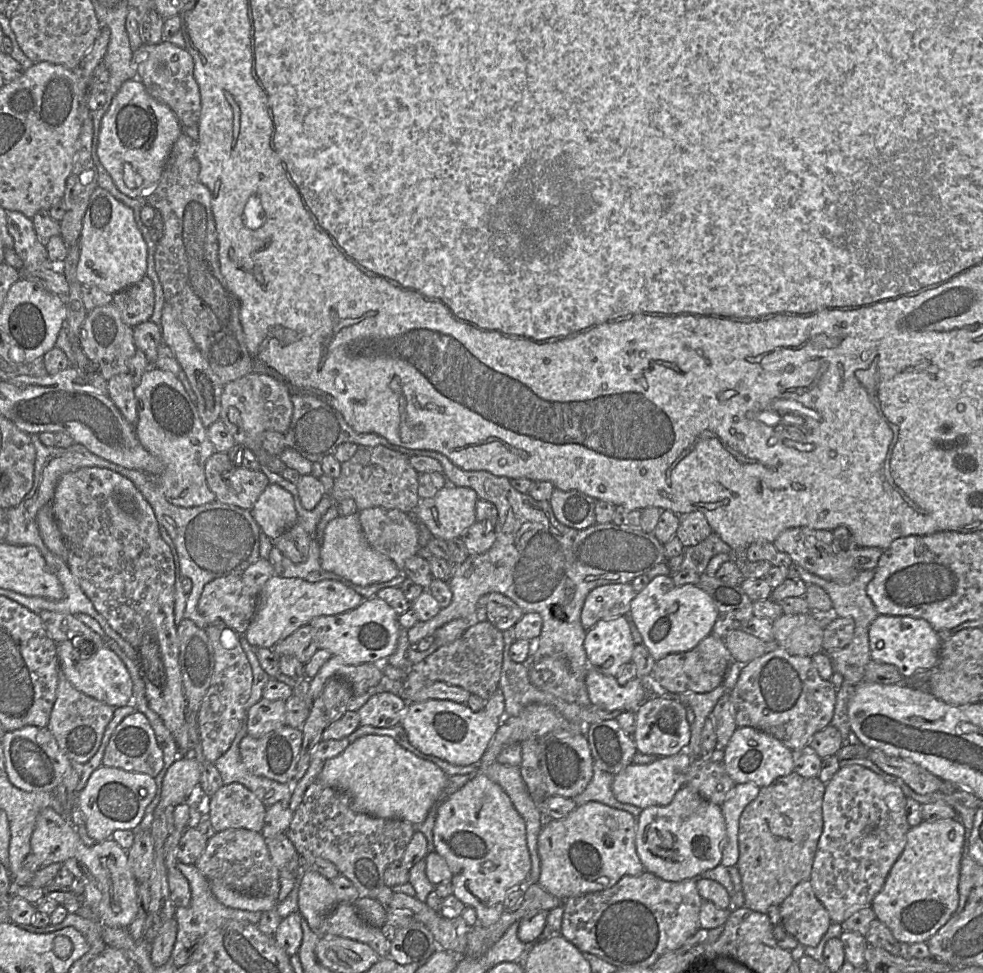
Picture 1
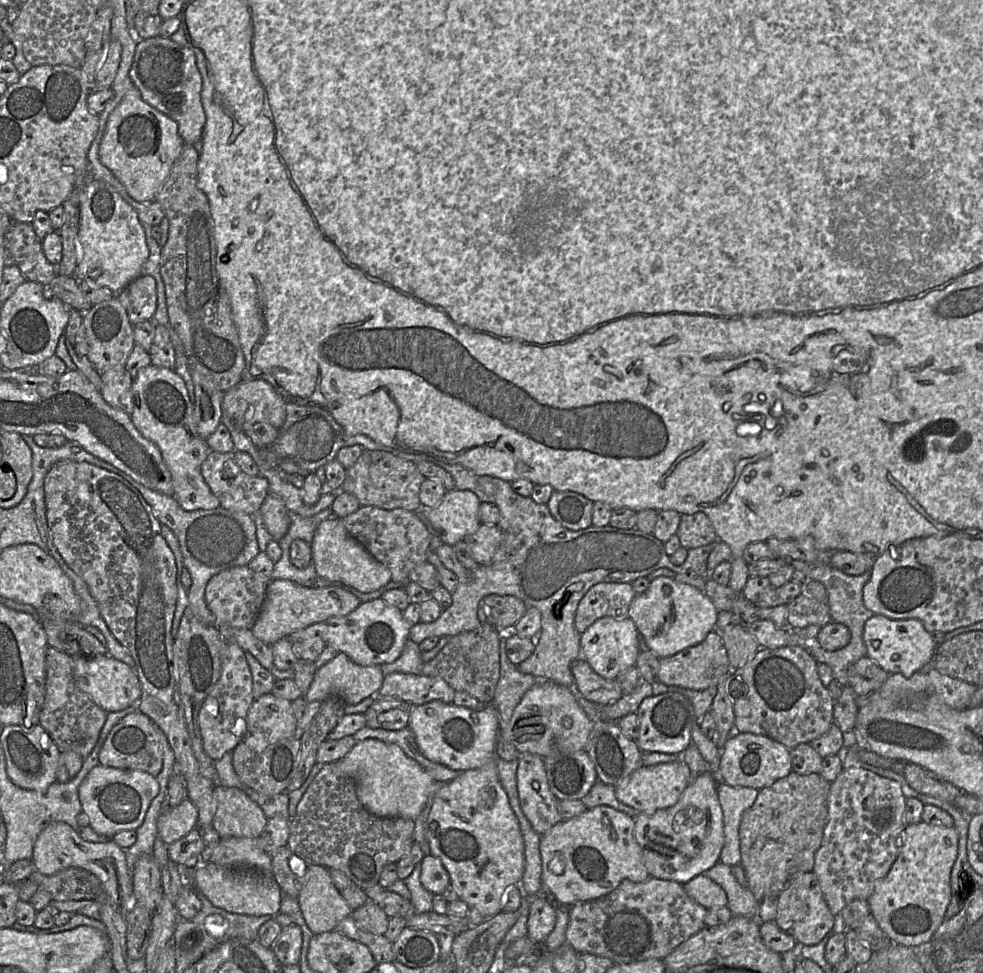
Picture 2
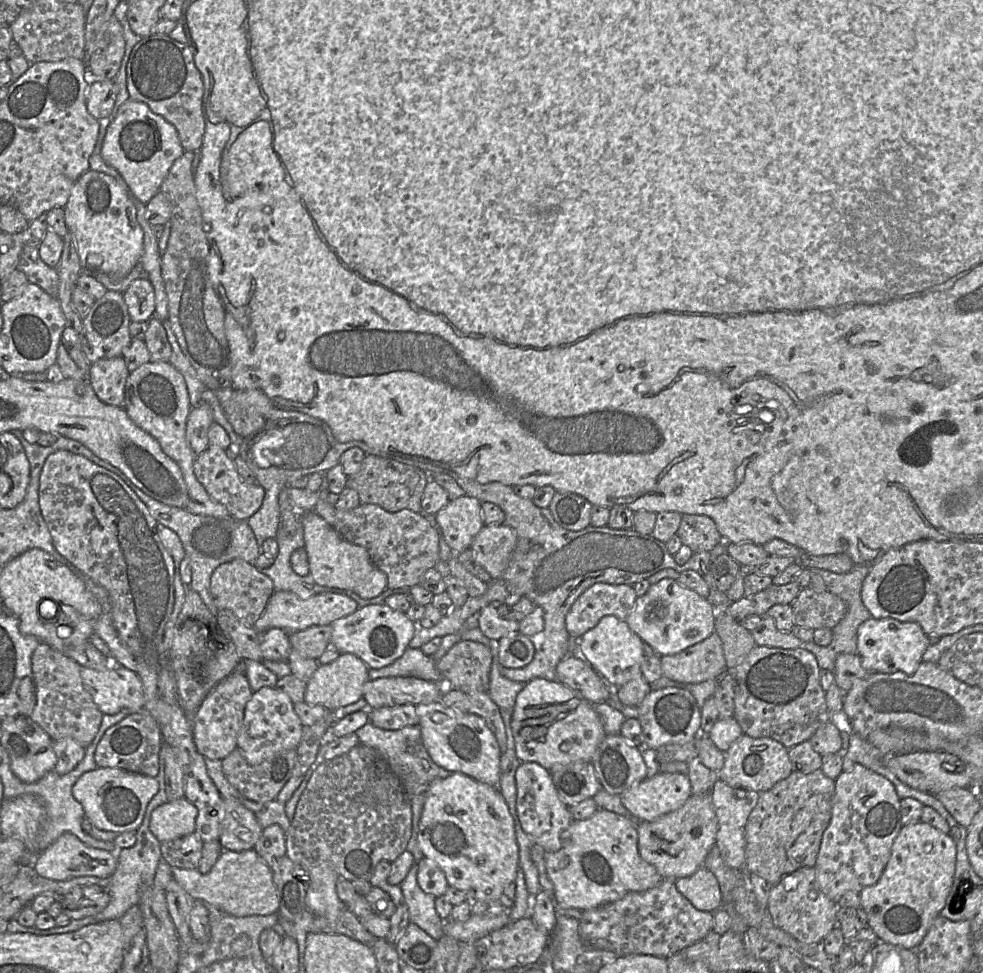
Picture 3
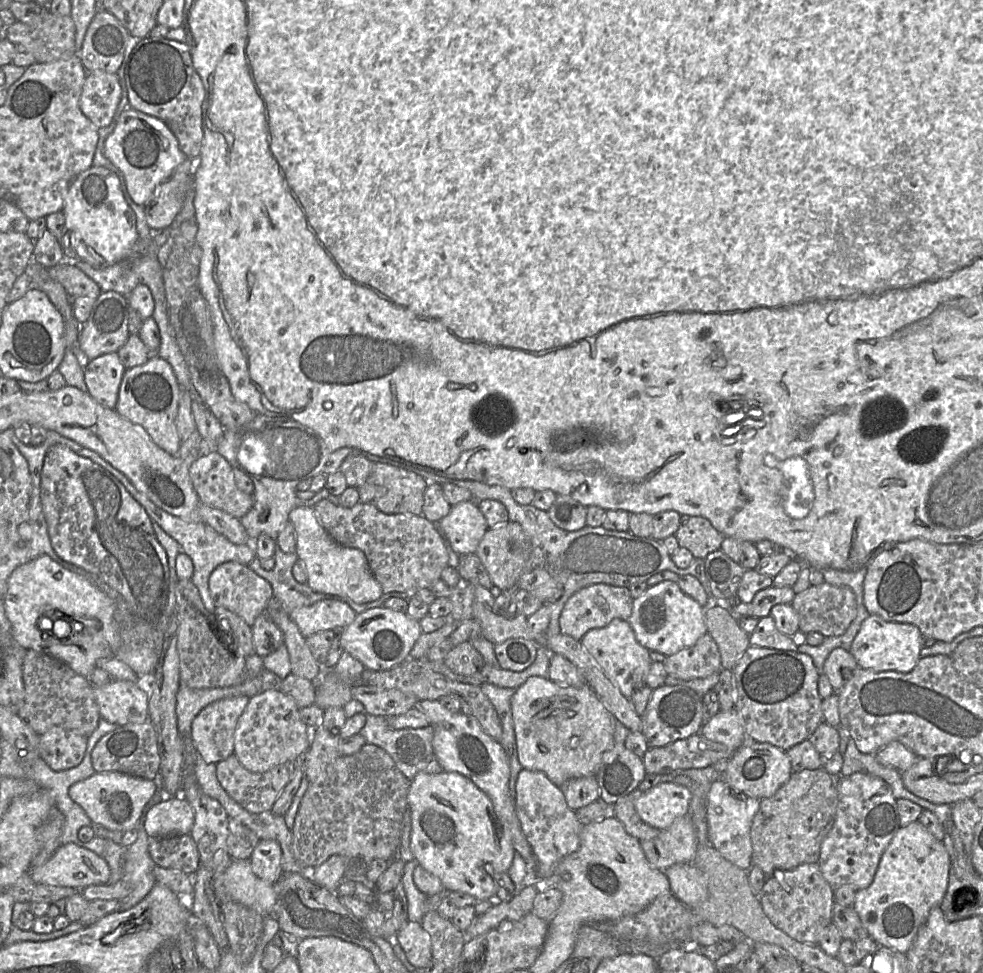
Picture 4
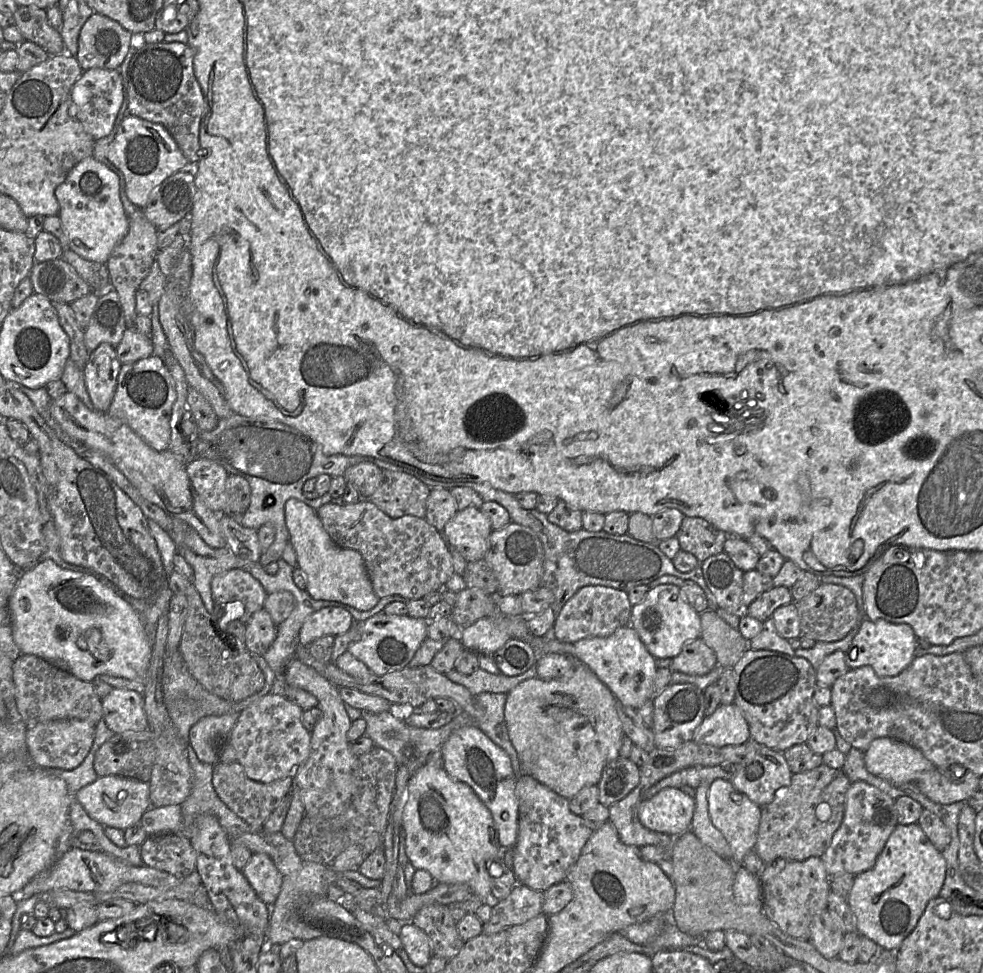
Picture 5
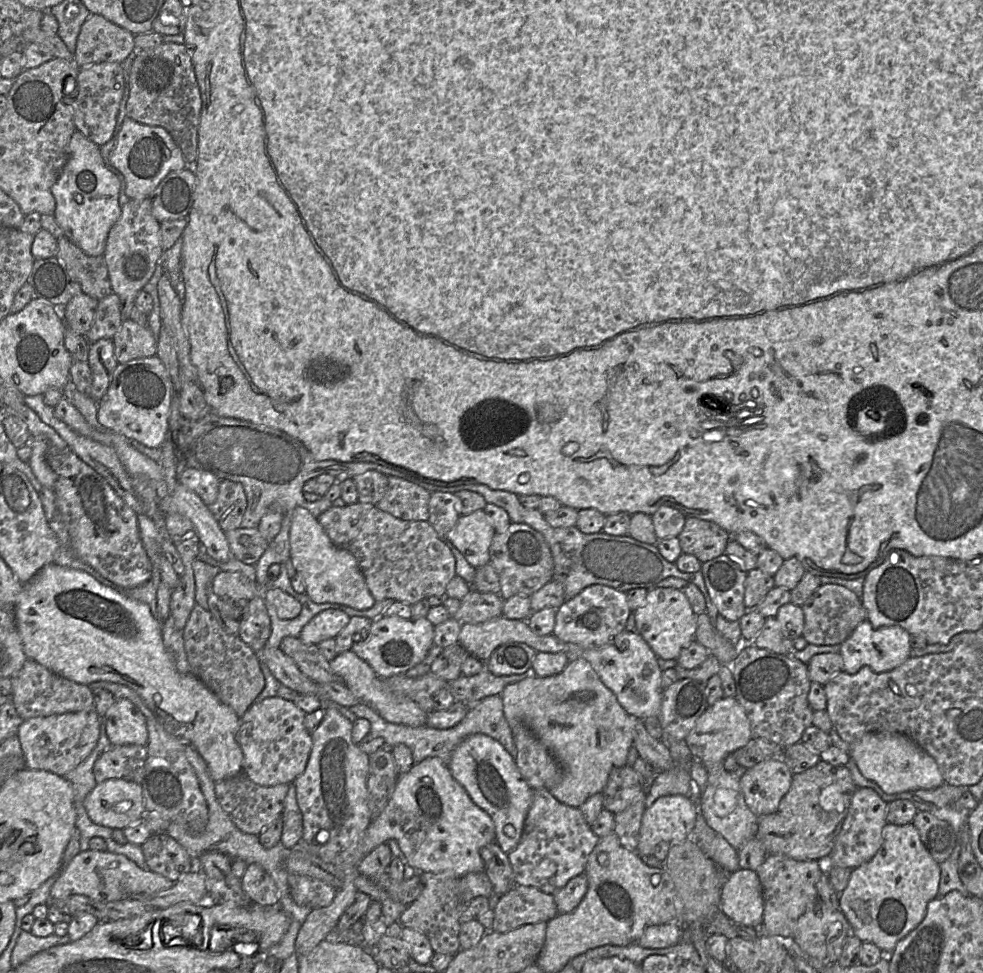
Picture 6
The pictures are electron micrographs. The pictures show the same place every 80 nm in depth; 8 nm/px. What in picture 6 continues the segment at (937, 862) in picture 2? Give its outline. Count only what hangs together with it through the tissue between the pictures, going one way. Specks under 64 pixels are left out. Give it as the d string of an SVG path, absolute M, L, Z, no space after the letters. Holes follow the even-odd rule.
M887 823L882 836L883 844L874 857L852 869L848 885L840 893L839 906L851 933L889 953L924 919L928 903L937 897L941 869L912 823Z

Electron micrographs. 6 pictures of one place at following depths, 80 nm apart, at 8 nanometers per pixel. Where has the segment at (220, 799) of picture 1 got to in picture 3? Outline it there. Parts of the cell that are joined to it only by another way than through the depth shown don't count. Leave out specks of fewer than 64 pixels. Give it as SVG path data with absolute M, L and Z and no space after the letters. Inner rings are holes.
M224 799L224 818L220 844L223 850L244 852L254 850L264 829L255 814L239 802Z

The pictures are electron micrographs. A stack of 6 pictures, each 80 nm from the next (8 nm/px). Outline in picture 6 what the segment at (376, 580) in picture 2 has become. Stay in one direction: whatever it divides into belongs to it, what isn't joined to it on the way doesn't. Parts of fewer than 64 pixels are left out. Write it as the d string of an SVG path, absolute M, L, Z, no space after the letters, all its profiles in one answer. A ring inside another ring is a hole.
M296 507L290 528L290 559L306 586L306 594L318 604L339 603L356 610L371 608L376 600L368 589L356 557L335 546L323 527L307 509Z

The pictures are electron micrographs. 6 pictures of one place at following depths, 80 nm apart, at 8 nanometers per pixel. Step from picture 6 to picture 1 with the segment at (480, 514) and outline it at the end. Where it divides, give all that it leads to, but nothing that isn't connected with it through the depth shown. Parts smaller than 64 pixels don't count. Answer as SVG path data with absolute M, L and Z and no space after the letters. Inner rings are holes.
M447 485L433 497L421 499L412 516L444 541L462 536L476 520L477 493L468 487Z

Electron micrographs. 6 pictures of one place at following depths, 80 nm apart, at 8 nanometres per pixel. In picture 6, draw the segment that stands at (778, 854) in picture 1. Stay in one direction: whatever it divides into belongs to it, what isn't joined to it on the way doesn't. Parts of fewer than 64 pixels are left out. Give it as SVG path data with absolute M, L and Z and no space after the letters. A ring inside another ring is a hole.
M820 760L810 769L794 774L790 789L778 809L759 817L757 838L768 854L781 854L795 860L826 861L848 814L855 785L849 768Z

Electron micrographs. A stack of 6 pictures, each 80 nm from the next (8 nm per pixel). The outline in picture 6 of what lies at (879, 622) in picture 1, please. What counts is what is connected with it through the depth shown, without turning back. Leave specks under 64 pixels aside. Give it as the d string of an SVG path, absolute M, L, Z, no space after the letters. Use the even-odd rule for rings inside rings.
M866 619L841 643L842 671L855 674L863 666L869 666L876 673L893 670L910 658L910 637L909 632L899 626L874 627Z

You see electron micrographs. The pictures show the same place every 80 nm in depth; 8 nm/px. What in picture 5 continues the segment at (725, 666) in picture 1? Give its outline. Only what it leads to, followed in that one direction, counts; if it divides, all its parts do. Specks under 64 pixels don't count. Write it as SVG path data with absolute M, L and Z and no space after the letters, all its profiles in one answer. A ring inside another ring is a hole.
M699 637L685 644L681 652L672 659L670 668L689 675L705 675L717 665L714 650Z

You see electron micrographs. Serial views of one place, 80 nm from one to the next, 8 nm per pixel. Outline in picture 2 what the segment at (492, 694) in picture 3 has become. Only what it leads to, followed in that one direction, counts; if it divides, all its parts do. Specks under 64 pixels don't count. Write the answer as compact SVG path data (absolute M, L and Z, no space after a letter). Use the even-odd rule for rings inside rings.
M499 630L500 636L500 677L495 688L495 693L493 697L492 704L499 712L499 719L504 722L504 720L510 720L514 709L519 704L524 693L535 685L539 680L549 680L549 679L539 679L531 674L522 673L518 670L518 667L511 663L506 654L505 641L506 638L513 634L513 630Z

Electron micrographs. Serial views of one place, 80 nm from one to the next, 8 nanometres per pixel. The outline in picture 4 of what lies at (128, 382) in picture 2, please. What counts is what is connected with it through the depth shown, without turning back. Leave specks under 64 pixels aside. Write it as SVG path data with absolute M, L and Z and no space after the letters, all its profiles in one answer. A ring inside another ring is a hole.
M116 352L89 360L84 367L87 392L102 406L114 409L125 370Z

